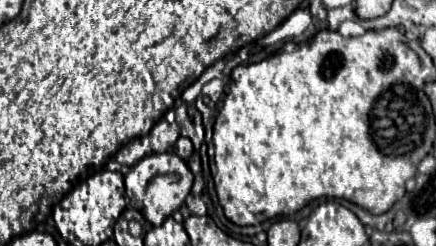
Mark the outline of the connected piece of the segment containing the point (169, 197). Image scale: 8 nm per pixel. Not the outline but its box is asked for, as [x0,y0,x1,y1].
[124,153,192,225]

